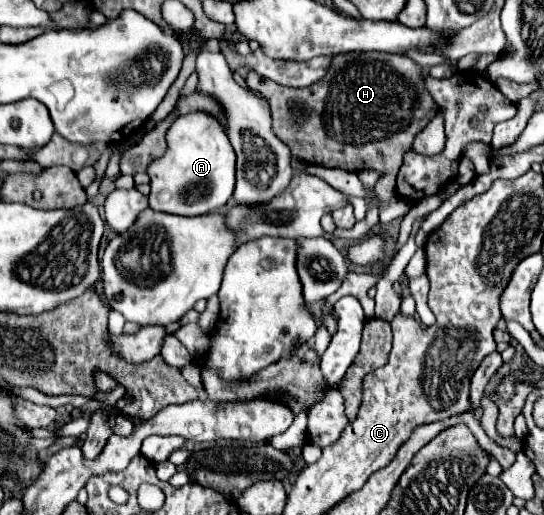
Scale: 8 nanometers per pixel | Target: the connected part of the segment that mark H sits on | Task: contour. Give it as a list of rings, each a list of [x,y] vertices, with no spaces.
[[[349,52],[331,56],[331,66],[327,74],[307,88],[289,88],[279,86],[267,78],[261,78],[255,72],[247,74],[249,88],[261,92],[271,104],[273,132],[275,136],[289,146],[291,154],[301,162],[341,168],[347,172],[377,170],[381,172],[379,182],[375,184],[375,194],[385,208],[387,202],[395,196],[395,178],[397,166],[401,166],[403,154],[411,148],[415,136],[435,118],[437,104],[425,86],[425,70],[407,56],[379,54],[379,52]]]

